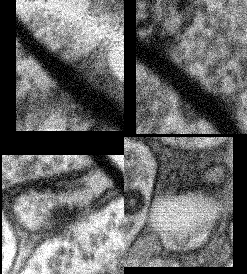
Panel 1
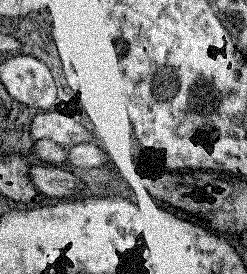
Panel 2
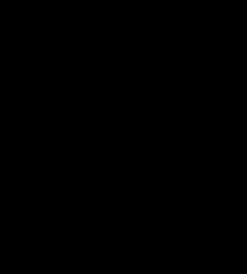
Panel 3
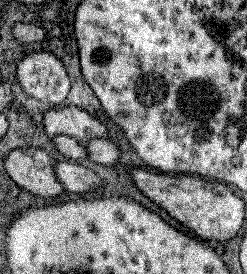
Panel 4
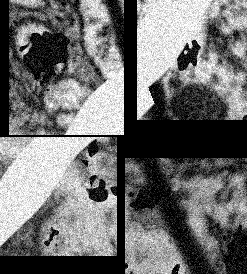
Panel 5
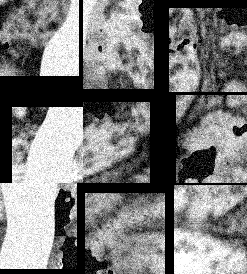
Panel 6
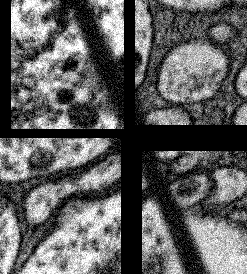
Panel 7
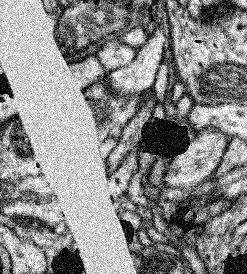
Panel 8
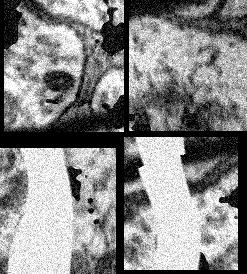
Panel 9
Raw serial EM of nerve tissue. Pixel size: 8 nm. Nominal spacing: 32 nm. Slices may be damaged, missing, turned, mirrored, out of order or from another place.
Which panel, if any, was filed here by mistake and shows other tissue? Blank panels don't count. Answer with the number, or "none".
8

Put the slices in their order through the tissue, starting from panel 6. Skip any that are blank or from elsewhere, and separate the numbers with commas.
6, 5, 4, 2, 1, 9, 7

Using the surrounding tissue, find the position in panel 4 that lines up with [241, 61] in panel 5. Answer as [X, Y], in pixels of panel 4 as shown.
[246, 59]

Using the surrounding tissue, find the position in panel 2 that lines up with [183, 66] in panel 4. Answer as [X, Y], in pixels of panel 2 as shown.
[194, 61]

